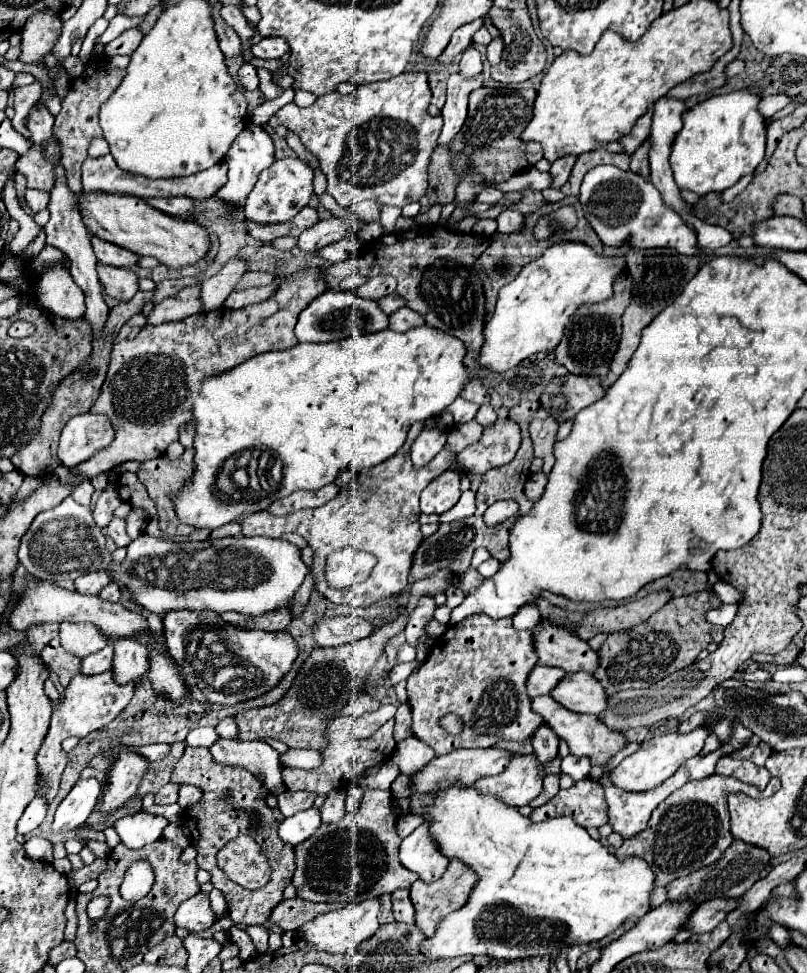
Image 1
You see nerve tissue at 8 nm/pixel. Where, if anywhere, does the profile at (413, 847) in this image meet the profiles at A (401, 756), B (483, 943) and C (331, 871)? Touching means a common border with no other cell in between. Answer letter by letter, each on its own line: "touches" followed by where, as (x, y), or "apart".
A: apart
B: touches (434, 842)
C: touches (402, 863)

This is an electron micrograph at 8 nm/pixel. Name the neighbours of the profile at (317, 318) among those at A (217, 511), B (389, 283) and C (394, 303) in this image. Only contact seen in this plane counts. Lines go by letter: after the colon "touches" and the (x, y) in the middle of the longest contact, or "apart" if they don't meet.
A: touches (344, 338)
B: touches (365, 298)
C: touches (382, 309)

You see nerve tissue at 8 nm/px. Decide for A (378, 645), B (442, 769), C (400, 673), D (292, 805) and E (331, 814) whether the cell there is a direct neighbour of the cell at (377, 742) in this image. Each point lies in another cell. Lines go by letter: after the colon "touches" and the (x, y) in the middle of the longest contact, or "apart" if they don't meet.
A: touches (325, 737)
B: apart
C: apart
D: touches (302, 790)
E: touches (336, 789)

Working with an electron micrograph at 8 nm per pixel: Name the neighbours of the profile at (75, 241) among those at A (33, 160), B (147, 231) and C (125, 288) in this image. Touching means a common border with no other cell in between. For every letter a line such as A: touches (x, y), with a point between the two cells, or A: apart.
A: touches (55, 177)
B: touches (79, 216)
C: touches (99, 280)

